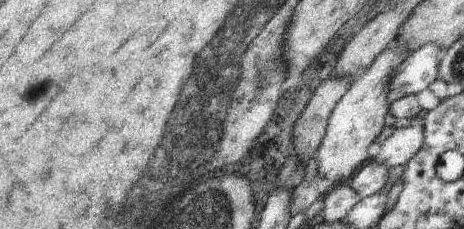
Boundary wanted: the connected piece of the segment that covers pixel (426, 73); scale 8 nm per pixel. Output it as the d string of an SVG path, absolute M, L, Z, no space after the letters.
M433 43L412 52L391 79L389 102L418 95L439 79L443 47Z

